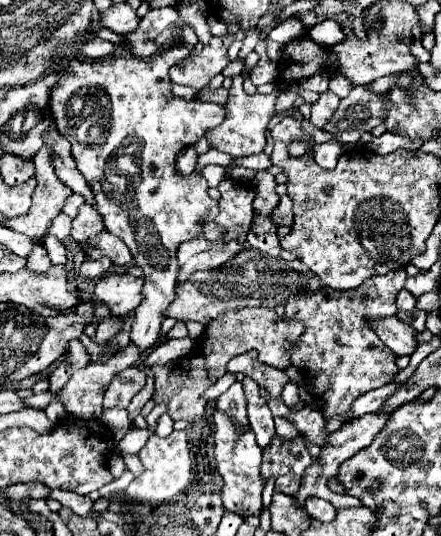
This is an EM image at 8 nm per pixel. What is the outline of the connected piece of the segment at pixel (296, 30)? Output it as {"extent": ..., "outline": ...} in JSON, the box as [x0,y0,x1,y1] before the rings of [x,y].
{"extent":[268,17,310,45],"outline":[[[290,17],[290,19],[278,23],[276,27],[272,27],[270,33],[268,33],[268,39],[270,39],[270,41],[278,41],[278,43],[284,45],[284,43],[292,41],[294,37],[300,37],[300,35],[306,33],[308,29],[310,29],[310,27],[304,27],[304,23],[302,23],[300,19]]]}

